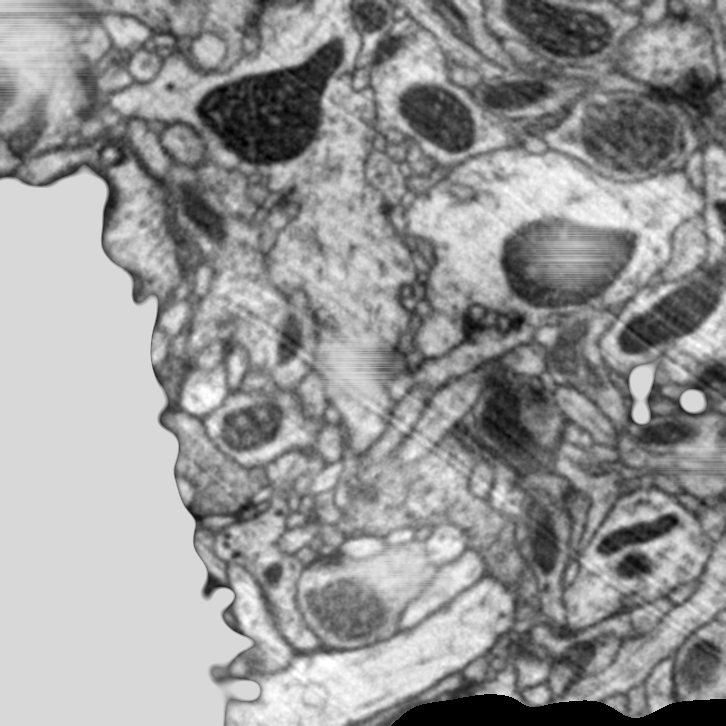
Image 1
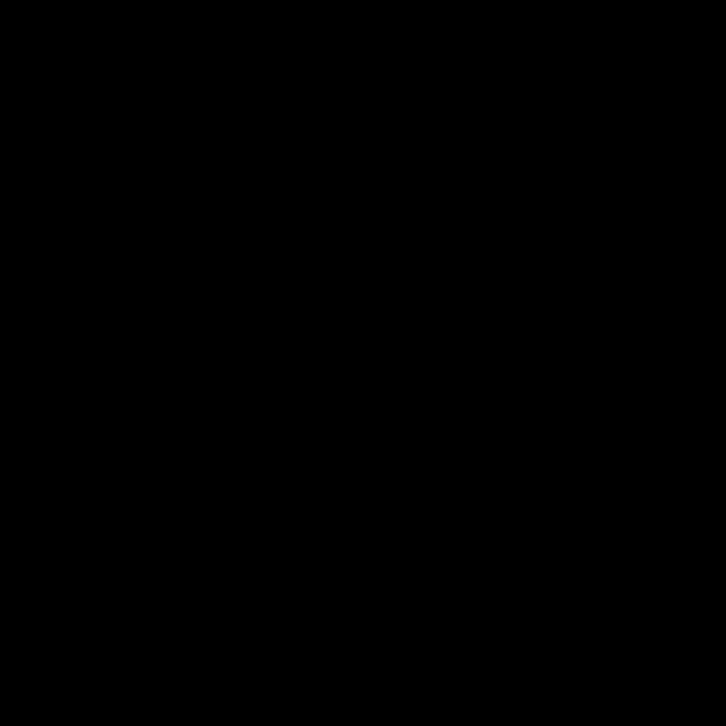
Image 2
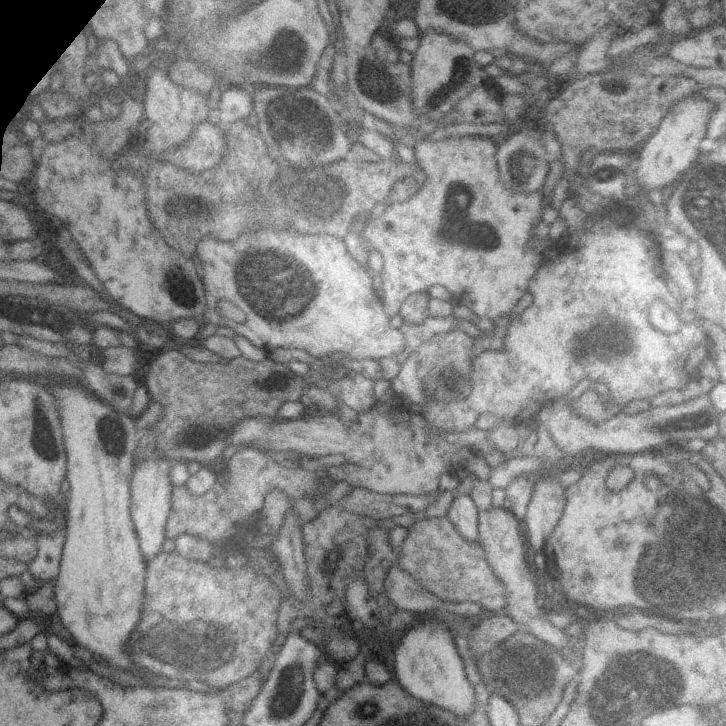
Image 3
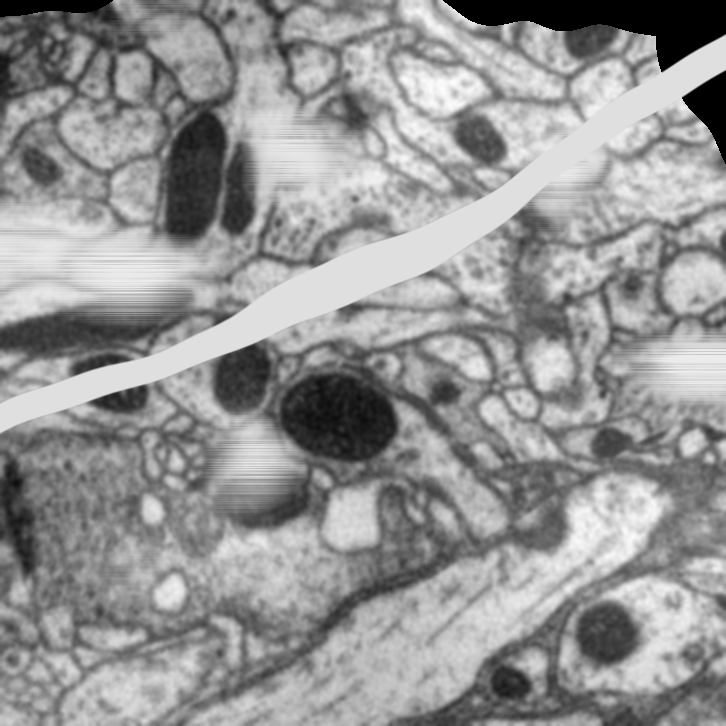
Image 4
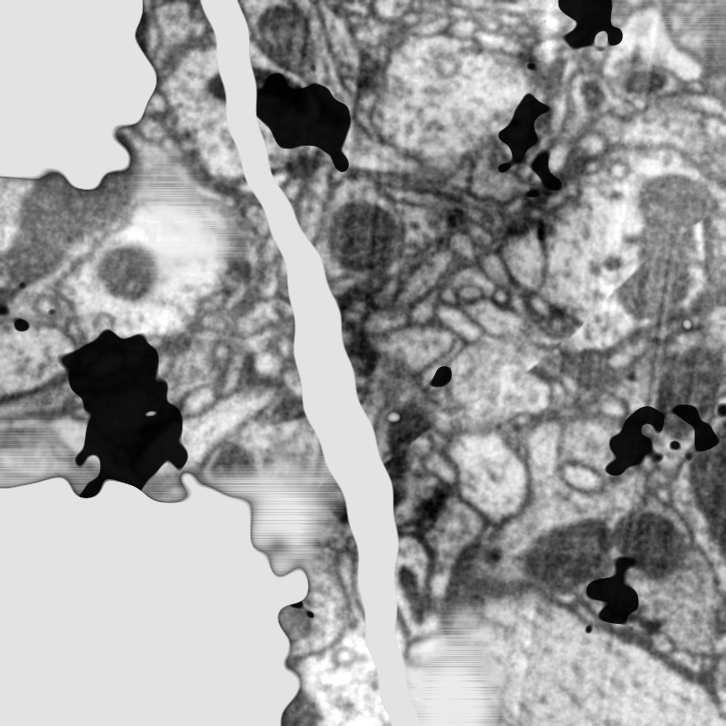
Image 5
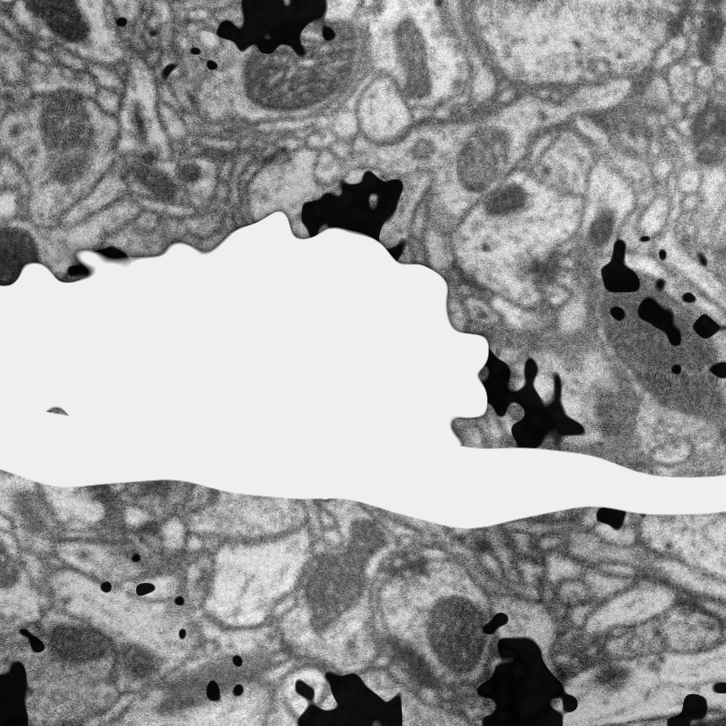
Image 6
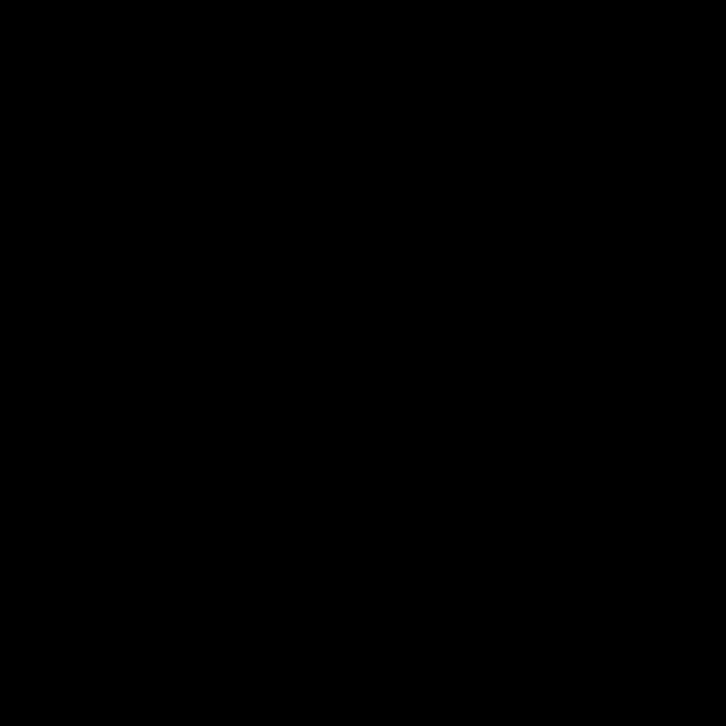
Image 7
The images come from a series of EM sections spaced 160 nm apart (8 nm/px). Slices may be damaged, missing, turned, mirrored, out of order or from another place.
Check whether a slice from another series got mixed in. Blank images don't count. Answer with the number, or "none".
4

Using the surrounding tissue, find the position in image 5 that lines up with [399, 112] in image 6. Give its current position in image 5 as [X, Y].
[376, 1]

